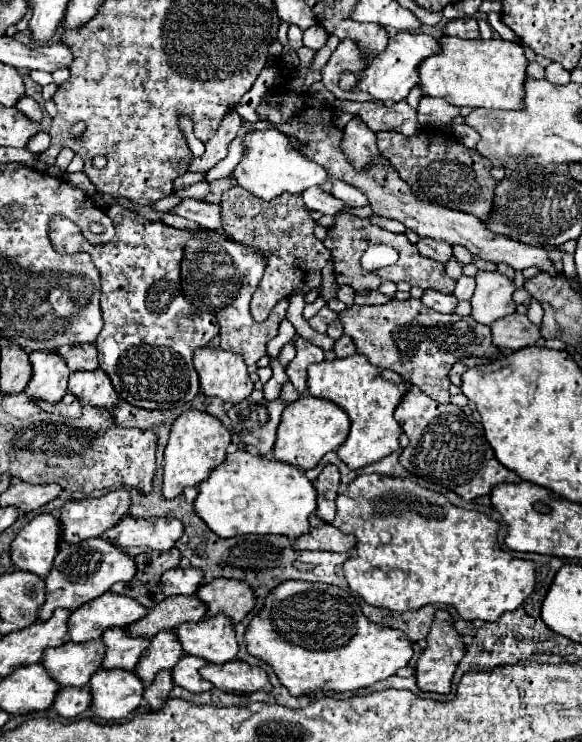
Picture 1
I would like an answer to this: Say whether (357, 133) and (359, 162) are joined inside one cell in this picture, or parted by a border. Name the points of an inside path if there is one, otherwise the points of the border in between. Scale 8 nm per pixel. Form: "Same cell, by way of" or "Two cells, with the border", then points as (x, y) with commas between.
Same cell, by way of (358, 148)

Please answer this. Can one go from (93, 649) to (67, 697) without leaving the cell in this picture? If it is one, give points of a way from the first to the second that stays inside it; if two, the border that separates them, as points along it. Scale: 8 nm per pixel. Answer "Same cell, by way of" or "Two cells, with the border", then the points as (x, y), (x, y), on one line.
Two cells, with the border (61, 687), (75, 686), (83, 688), (84, 686), (89, 685)

